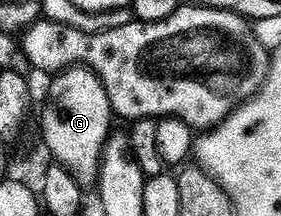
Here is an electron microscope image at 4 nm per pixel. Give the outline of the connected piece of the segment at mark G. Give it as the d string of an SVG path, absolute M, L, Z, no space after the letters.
M75 67L57 74L51 81L54 82L50 85L50 102L42 117L42 137L46 140L43 141L44 147L80 186L97 186L106 143L112 136L112 110L102 79L90 72L89 68Z

